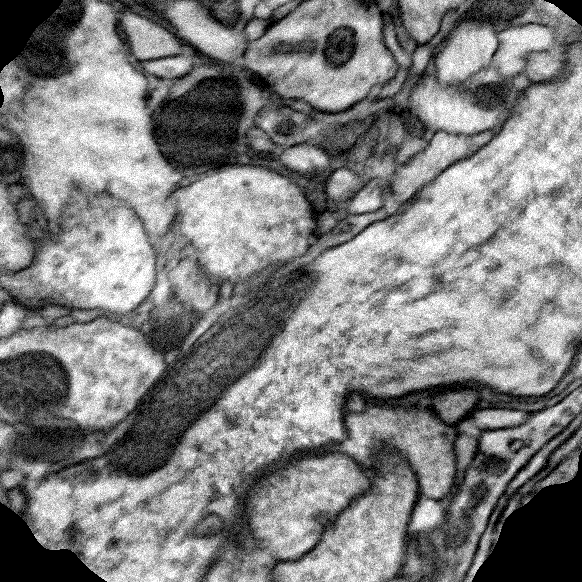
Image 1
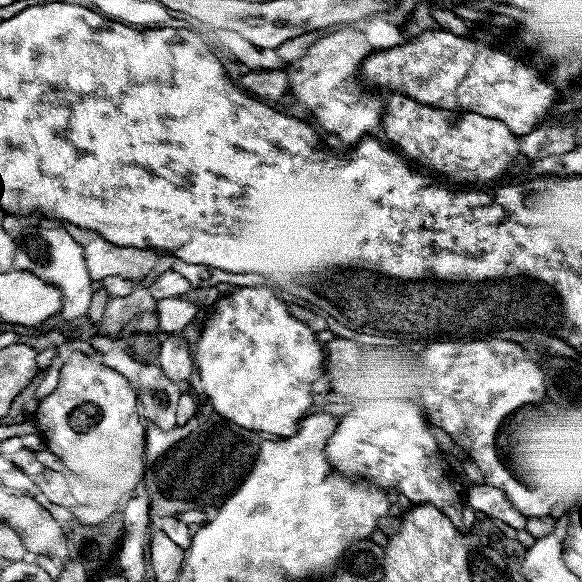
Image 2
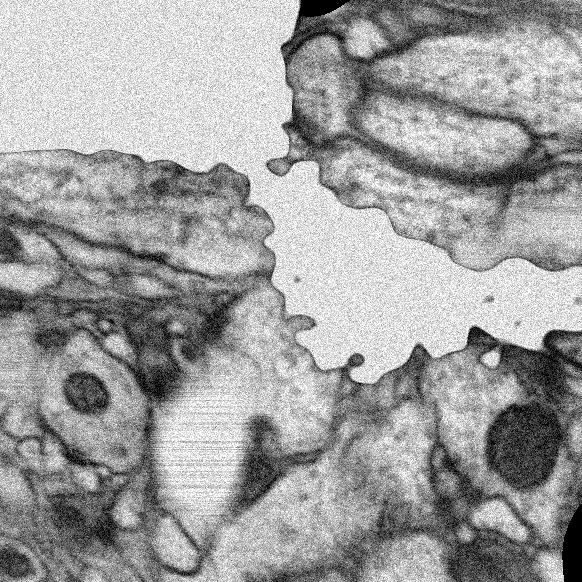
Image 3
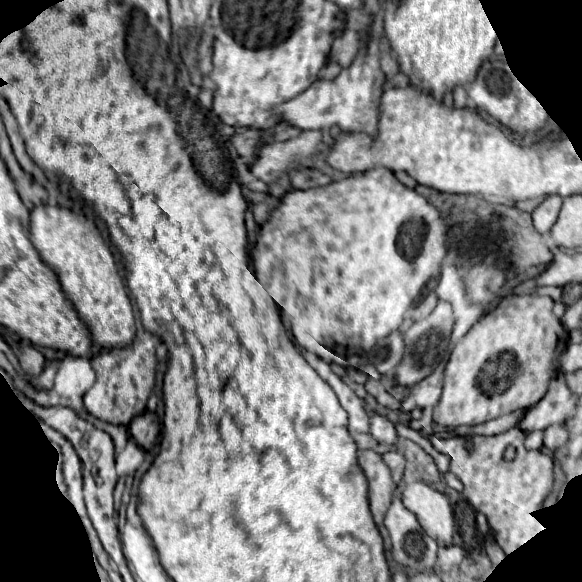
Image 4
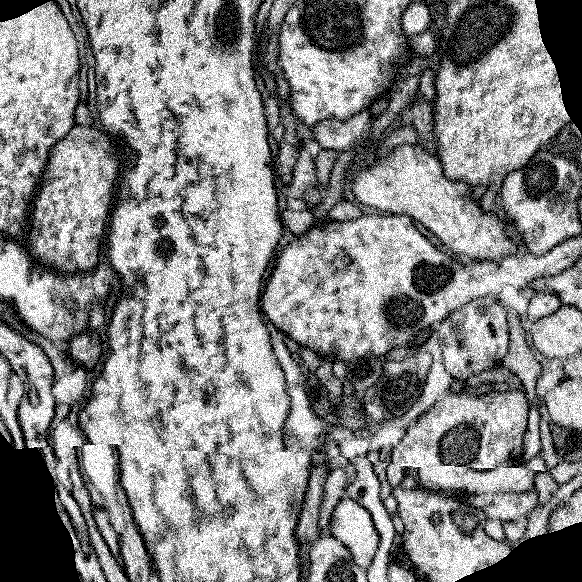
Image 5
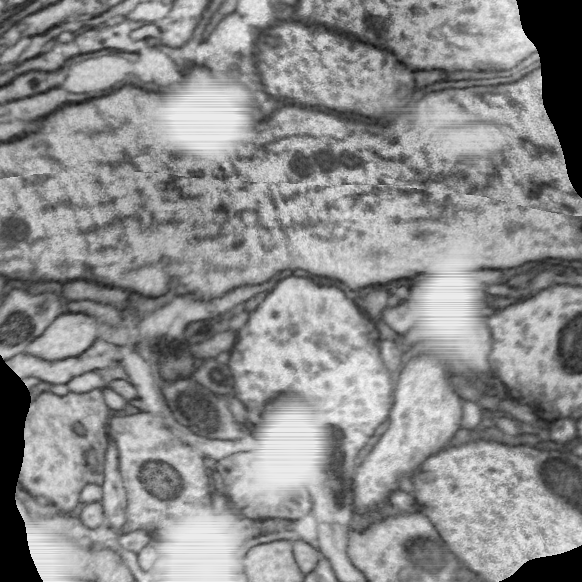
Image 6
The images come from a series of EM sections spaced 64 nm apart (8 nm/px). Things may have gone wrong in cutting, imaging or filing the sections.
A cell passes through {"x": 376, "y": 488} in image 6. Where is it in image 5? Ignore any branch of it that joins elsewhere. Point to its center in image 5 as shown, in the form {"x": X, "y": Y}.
{"x": 411, "y": 180}

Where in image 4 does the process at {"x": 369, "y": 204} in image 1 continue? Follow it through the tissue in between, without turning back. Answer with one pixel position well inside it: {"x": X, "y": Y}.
{"x": 383, "y": 431}

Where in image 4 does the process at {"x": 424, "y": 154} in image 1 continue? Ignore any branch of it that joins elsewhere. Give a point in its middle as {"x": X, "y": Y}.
{"x": 381, "y": 485}

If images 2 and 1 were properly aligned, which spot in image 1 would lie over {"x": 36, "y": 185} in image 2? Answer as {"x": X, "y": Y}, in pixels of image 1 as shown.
{"x": 535, "y": 131}

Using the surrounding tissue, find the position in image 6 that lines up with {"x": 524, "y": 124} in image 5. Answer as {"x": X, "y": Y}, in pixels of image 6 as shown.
{"x": 483, "y": 538}

